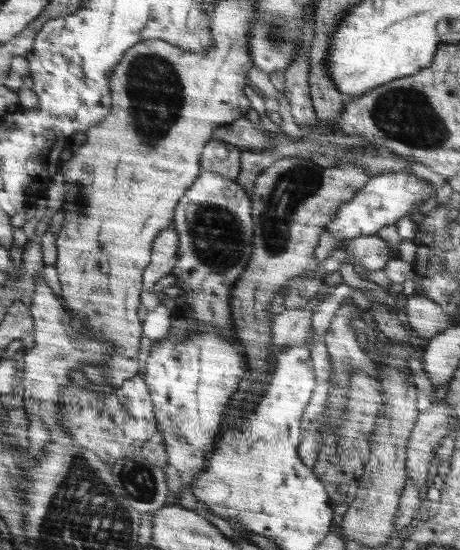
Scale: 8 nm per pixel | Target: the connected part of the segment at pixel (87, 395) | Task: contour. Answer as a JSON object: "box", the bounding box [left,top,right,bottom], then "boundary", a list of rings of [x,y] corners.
{"box":[58,377,154,467],"boundary":[[[138,377],[126,380],[120,388],[108,392],[104,401],[96,401],[96,393],[90,387],[67,383],[60,392],[58,404],[59,422],[67,429],[73,442],[94,452],[110,467],[116,461],[123,462],[124,455],[129,459],[130,451],[138,451],[154,433],[154,413],[148,386]]]}

